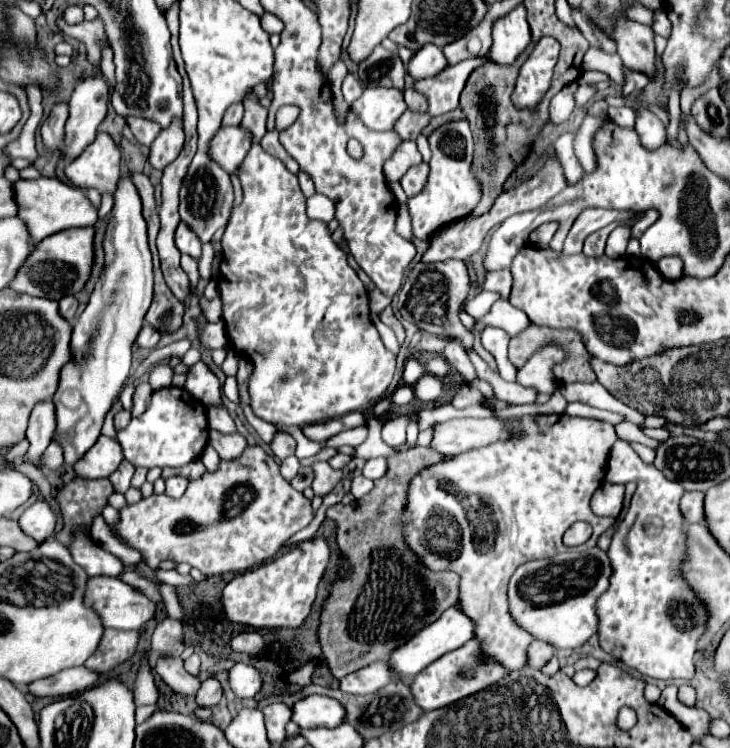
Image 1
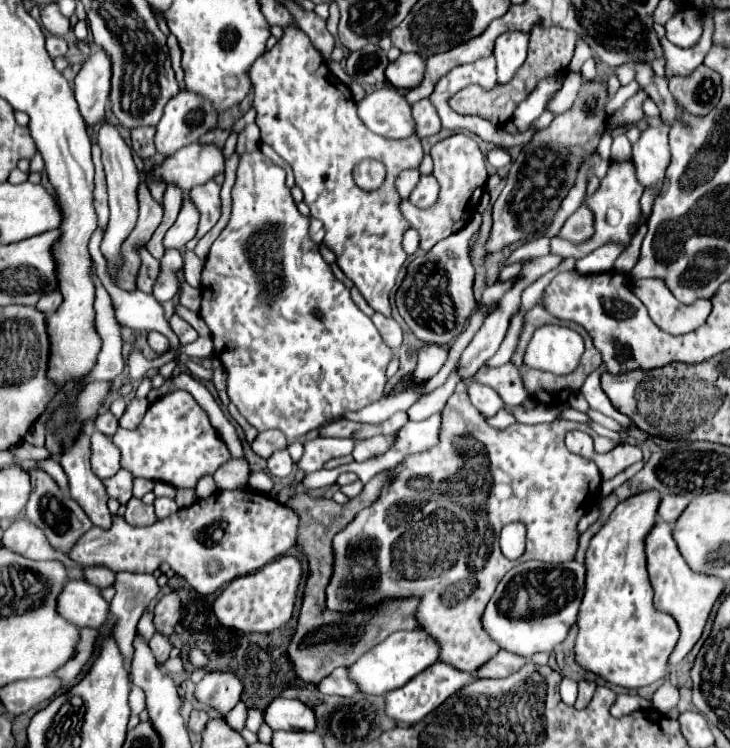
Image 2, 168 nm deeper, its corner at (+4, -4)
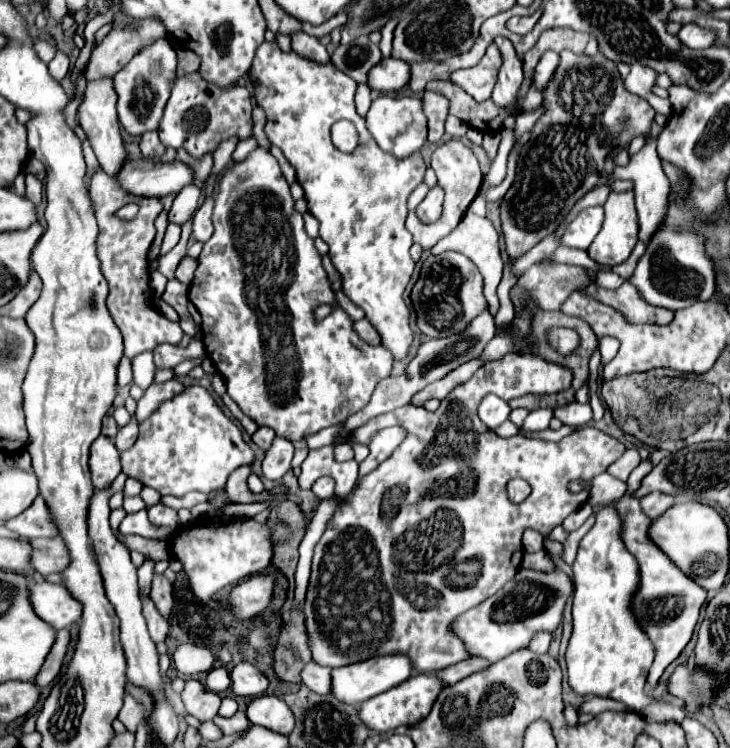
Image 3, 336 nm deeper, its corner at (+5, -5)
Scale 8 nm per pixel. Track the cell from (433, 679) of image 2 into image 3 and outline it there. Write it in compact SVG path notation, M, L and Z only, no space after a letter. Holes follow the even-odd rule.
M417 674L411 676L407 682L401 682L399 686L363 702L359 708L359 716L375 732L389 732L399 726L413 726L415 722L423 720L431 712L431 706L443 688L445 688L443 680L437 678L435 674Z

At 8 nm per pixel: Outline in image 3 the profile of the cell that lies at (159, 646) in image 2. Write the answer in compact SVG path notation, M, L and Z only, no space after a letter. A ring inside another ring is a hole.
M143 600L143 616L147 620L147 628L151 634L153 642L165 642L167 632L169 632L169 624L165 622L165 618L155 610L155 604L151 600Z

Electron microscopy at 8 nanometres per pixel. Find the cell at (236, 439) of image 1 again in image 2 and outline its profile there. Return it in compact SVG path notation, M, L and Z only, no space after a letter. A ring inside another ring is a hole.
M230 459L228 463L224 463L216 473L214 473L214 483L216 483L216 491L222 489L240 489L240 485L246 485L250 477L250 469L248 469L248 461L246 459Z

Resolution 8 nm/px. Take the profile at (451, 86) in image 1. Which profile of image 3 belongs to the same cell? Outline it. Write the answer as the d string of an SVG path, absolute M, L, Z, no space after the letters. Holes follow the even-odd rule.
M491 44L477 66L467 68L467 70L457 70L451 74L449 80L453 84L461 86L473 98L487 100L487 98L491 98L491 92L493 92L493 86L497 80L499 62L501 62L501 54L499 54L497 46Z

